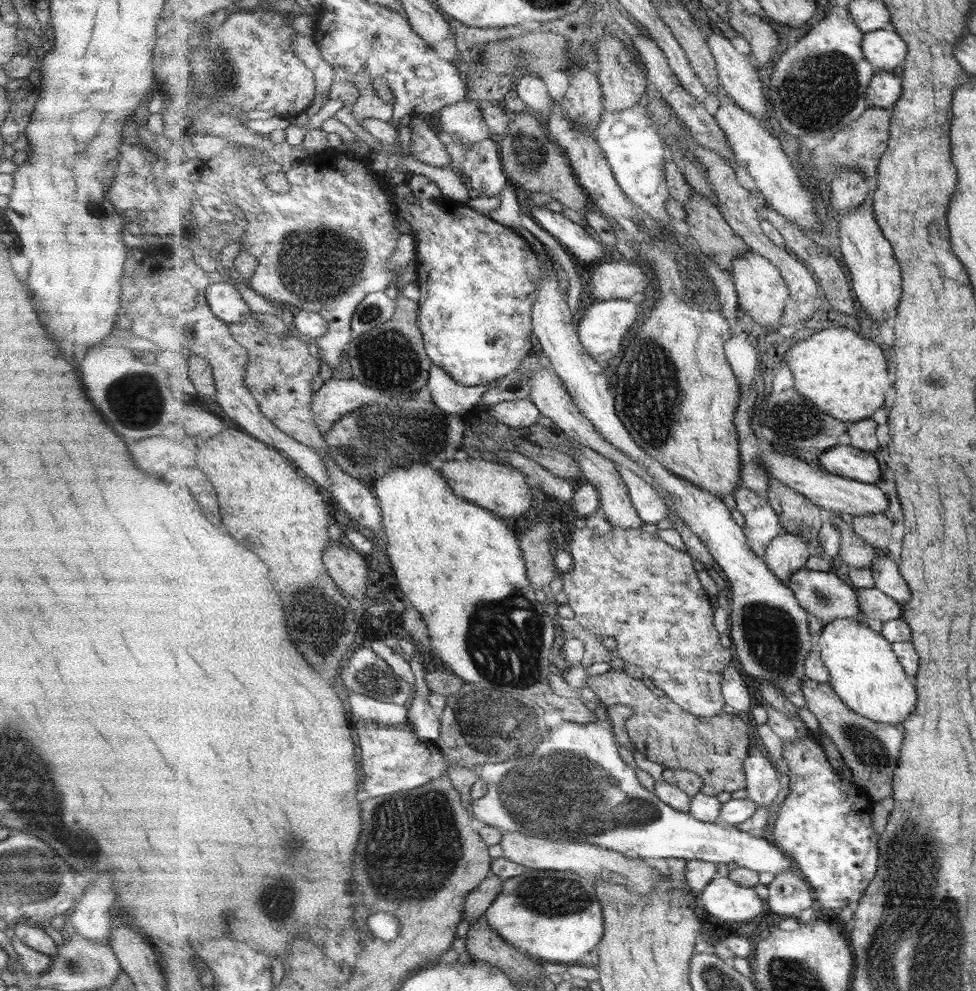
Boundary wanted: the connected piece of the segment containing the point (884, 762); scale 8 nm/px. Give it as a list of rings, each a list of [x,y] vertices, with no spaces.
[[[806,678],[802,687],[808,700],[808,710],[818,719],[821,734],[828,736],[835,744],[845,764],[851,770],[854,782],[862,785],[874,802],[893,797],[894,774],[900,765],[905,739],[902,727],[891,723],[878,723],[855,712],[845,704],[829,683],[819,683]]]

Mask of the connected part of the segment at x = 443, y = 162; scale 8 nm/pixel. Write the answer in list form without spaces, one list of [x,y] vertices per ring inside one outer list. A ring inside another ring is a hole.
[[[412,117],[406,120],[410,123],[412,135],[409,150],[417,160],[443,168],[452,161],[452,156],[437,134],[430,130],[430,123],[423,118]]]

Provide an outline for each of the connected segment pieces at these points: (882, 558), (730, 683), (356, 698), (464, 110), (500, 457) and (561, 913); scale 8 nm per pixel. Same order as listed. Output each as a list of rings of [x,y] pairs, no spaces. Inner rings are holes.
[[[882,552],[873,560],[872,572],[875,574],[876,587],[888,594],[897,603],[907,604],[911,600],[911,589],[901,575],[899,563]]]
[[[733,663],[727,667],[722,675],[722,693],[726,704],[737,712],[749,712],[753,706],[753,696],[745,684],[745,678],[741,674],[741,667],[737,668]]]
[[[349,692],[348,711],[358,720],[368,720],[383,726],[397,726],[408,723],[408,706],[382,702],[367,694]]]
[[[478,101],[451,104],[437,112],[436,120],[442,131],[459,143],[477,144],[493,137],[485,118],[483,105]]]
[[[497,449],[494,456],[498,462],[511,465],[526,474],[529,480],[547,495],[553,496],[566,505],[572,502],[576,491],[573,484],[569,480],[557,476],[531,457],[509,449]]]
[[[528,869],[521,876],[504,881],[501,894],[487,909],[485,917],[508,943],[542,963],[580,964],[583,959],[587,959],[587,954],[597,949],[605,932],[603,910],[595,888],[595,884],[576,872]]]

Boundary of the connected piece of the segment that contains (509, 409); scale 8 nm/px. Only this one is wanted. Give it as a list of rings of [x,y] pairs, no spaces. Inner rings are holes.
[[[530,398],[500,402],[487,408],[488,413],[511,428],[527,428],[542,419],[542,412]]]

